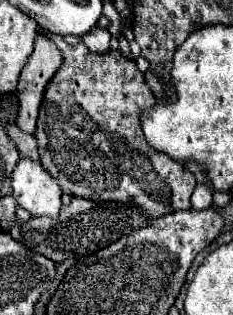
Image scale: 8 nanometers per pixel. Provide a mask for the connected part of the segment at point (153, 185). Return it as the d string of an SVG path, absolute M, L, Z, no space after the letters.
M49 34L49 38L63 52L63 66L51 78L37 120L37 142L41 164L59 182L61 190L69 196L89 198L93 202L117 202L137 206L143 214L157 218L179 210L191 208L191 194L195 190L195 178L185 170L183 164L175 162L163 152L149 148L141 132L141 114L153 108L155 96L143 80L143 72L137 70L133 60L121 56L121 52L107 52L103 56L89 52L79 42L69 46L61 36Z

